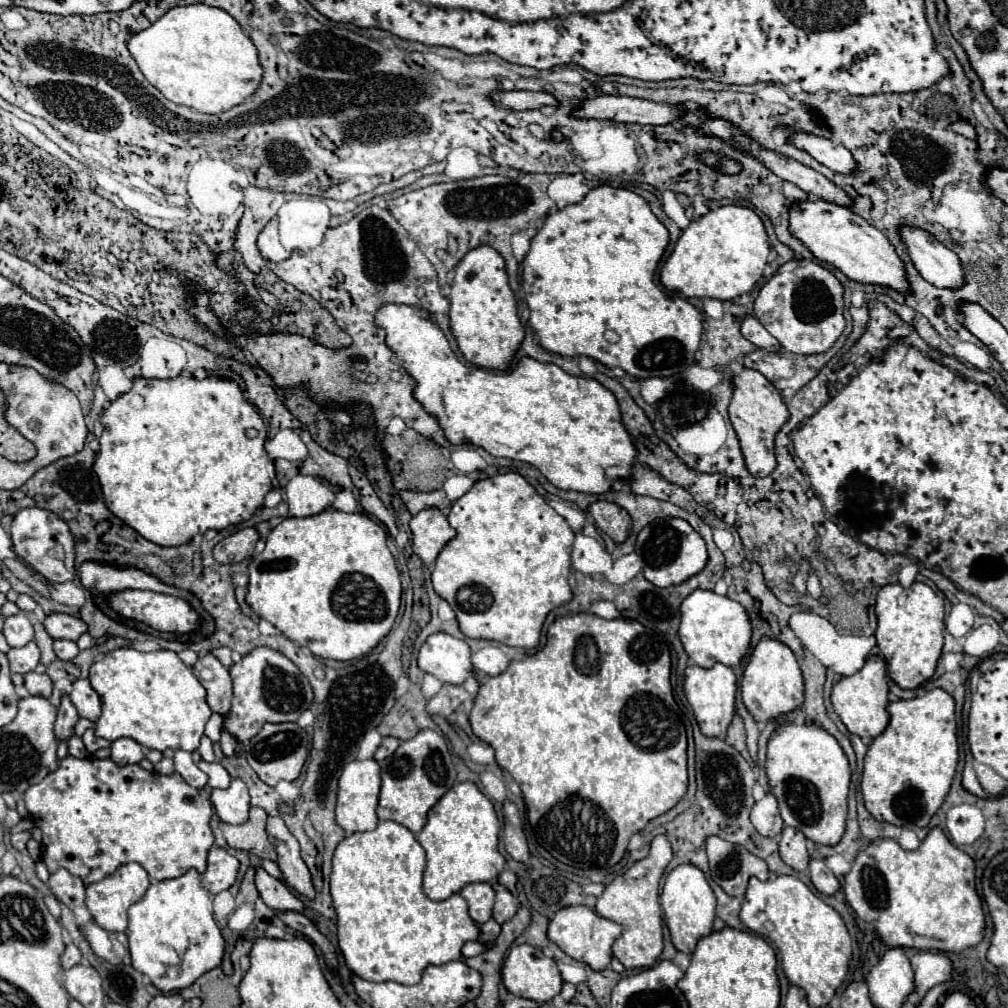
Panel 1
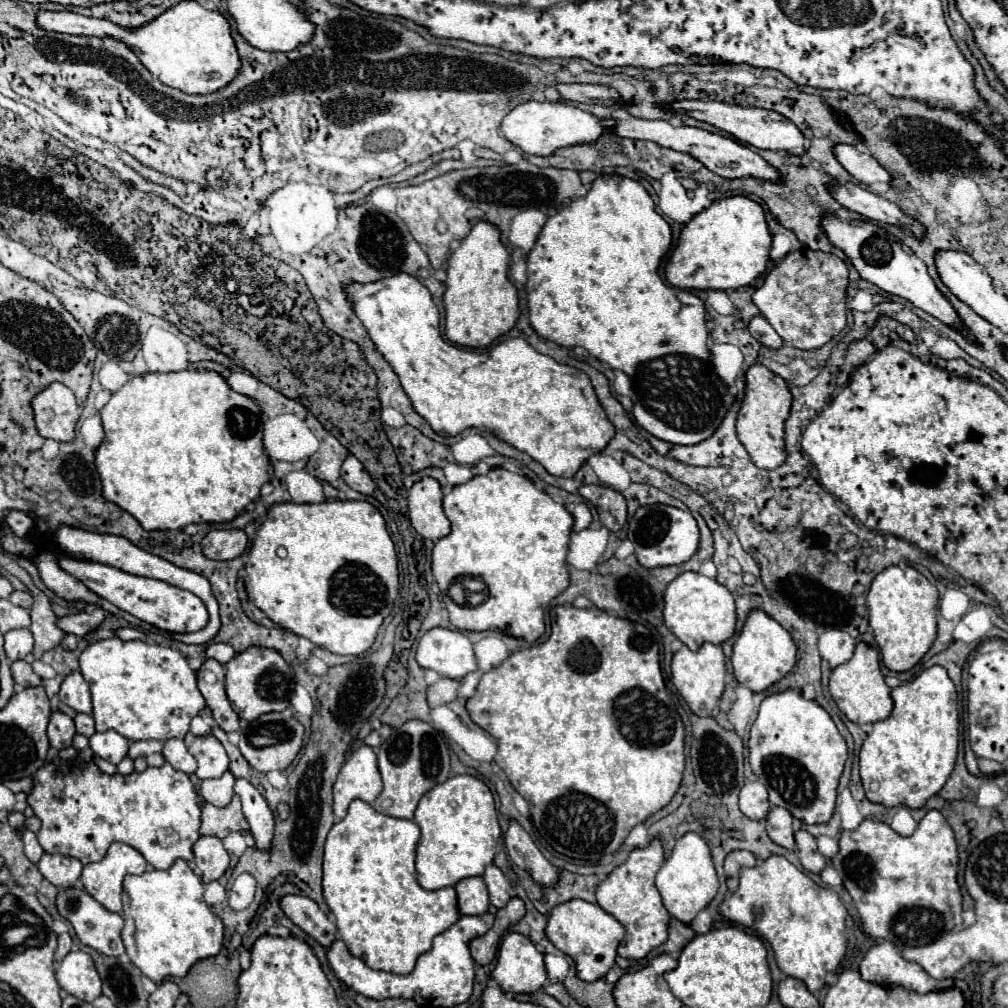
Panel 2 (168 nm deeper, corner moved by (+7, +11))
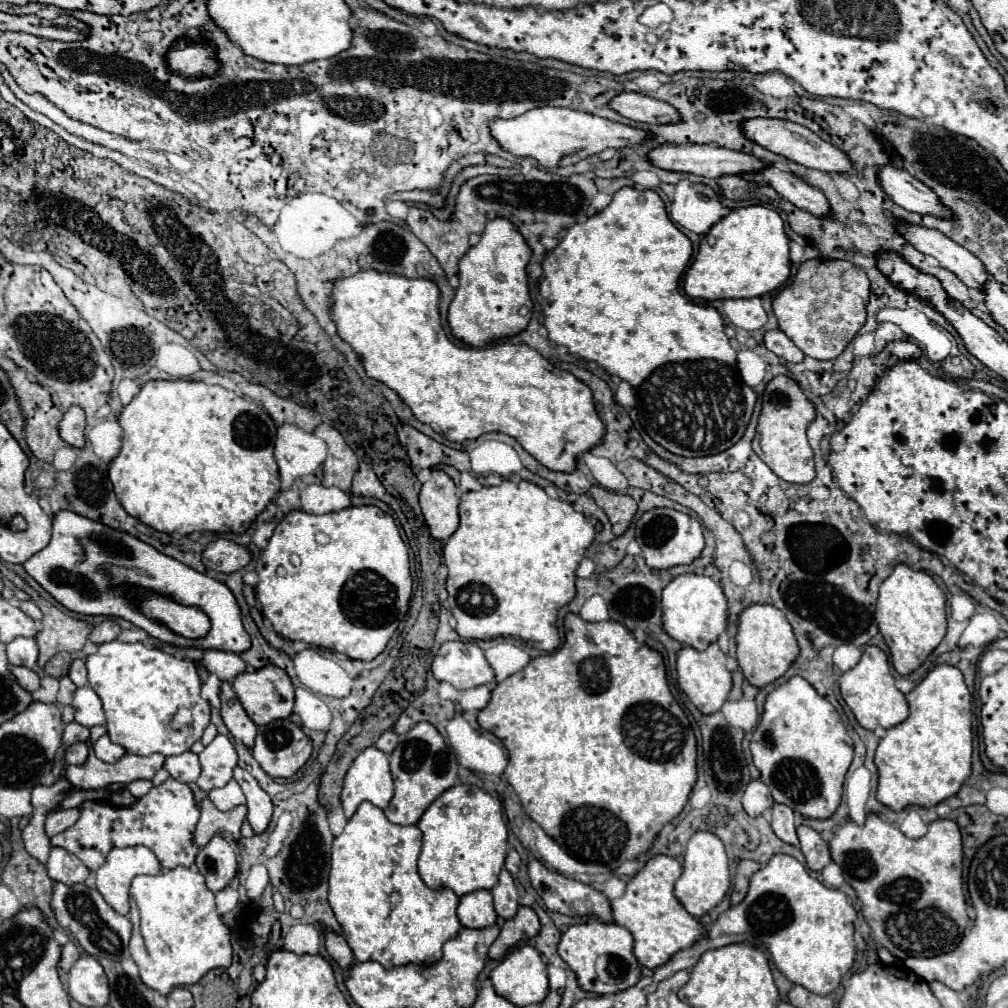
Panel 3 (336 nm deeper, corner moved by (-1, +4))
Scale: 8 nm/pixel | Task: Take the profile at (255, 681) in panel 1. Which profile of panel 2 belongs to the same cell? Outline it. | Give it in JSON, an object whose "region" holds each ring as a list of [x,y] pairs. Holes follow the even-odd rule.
{"region":[[[250,647],[226,663],[226,695],[238,717],[246,721],[254,721],[270,711],[284,711],[290,705],[294,685],[290,665],[278,651],[266,647]]]}

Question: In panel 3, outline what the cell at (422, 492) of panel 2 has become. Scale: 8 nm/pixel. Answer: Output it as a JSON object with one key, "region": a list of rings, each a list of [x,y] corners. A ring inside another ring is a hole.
{"region":[[[432,470],[432,478],[422,484],[418,500],[430,534],[436,540],[448,540],[458,528],[458,490],[450,476],[442,470]]]}

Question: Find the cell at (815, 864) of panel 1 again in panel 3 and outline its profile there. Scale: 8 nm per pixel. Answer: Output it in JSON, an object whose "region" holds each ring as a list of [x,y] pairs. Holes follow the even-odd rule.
{"region":[[[798,826],[798,838],[800,838],[800,850],[810,870],[820,872],[824,866],[832,862],[828,842],[824,842],[824,838],[816,830],[808,826]]]}

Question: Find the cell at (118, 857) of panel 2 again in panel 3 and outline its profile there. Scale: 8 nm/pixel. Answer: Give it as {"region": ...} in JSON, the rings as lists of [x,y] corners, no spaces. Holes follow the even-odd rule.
{"region":[[[128,846],[128,848],[112,848],[106,864],[96,870],[96,888],[102,898],[118,912],[130,912],[128,888],[136,874],[158,874],[160,862],[152,850],[146,846]]]}

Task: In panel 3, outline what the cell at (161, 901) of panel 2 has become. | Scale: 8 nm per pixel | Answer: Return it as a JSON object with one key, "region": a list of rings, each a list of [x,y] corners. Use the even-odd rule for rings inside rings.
{"region":[[[176,866],[156,876],[136,876],[129,894],[133,927],[128,950],[148,988],[166,996],[176,986],[196,984],[212,968],[230,966],[232,933],[220,920],[214,894],[206,888],[200,872]]]}

